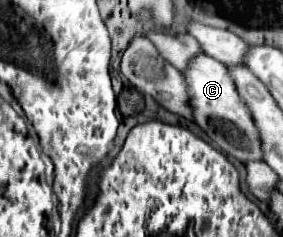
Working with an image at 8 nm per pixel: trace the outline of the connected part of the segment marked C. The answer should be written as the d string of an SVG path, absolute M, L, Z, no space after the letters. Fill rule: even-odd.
M202 53L192 61L190 69L184 75L190 87L190 95L192 95L194 123L216 143L216 147L222 149L226 155L236 157L242 163L264 161L258 129L250 117L250 109L246 109L246 103L242 101L234 85L234 79L230 77L228 67Z

